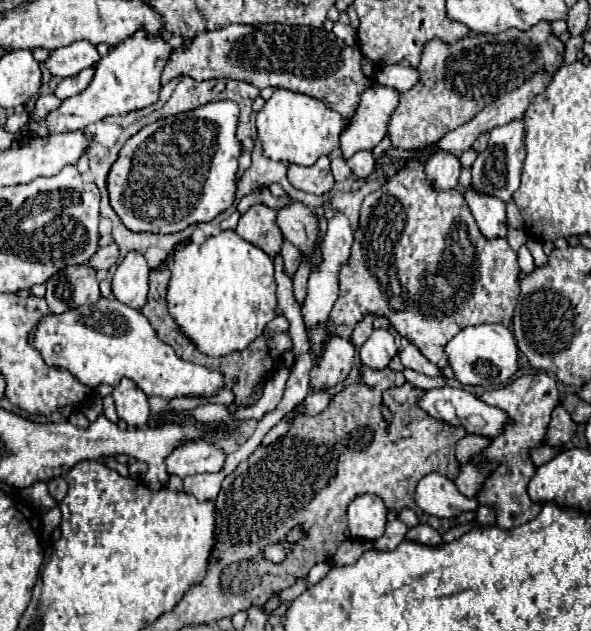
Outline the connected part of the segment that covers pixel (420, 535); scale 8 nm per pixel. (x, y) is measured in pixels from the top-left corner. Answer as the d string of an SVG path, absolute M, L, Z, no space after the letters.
M418 524L414 528L408 530L406 540L414 540L418 544L426 544L426 546L438 546L442 544L442 536L428 524Z

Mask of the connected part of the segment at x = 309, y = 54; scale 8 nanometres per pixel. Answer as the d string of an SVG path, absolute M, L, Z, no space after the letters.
M230 24L216 32L204 32L194 40L184 42L184 50L174 50L162 72L162 84L174 76L190 76L194 80L232 78L254 84L256 88L286 88L324 100L334 96L336 104L326 104L330 110L340 112L344 126L350 124L358 100L372 80L362 72L362 54L346 46L332 32L310 26L284 26L284 24Z

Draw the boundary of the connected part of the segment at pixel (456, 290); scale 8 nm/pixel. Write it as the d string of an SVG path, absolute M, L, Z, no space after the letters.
M412 162L384 182L382 188L366 196L360 208L360 226L354 232L350 262L340 272L340 294L330 314L328 328L334 336L350 338L354 324L360 322L366 312L388 316L398 334L406 336L432 364L442 368L448 364L444 346L462 328L474 324L512 324L520 292L518 274L516 252L504 238L486 240L480 234L462 192L434 190L424 180L424 162Z

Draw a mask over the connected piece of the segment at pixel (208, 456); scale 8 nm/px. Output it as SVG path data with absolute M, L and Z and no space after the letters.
M190 440L190 444L182 444L166 456L164 464L168 474L176 474L180 478L194 476L200 472L218 472L224 466L224 452L216 448L208 440Z

